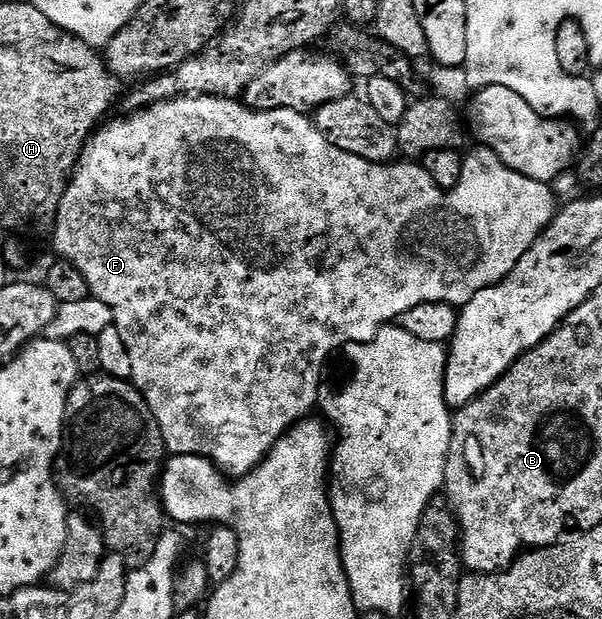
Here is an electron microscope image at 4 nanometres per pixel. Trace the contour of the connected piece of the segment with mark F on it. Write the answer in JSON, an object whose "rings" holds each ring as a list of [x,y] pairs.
{"rings":[[[176,96],[174,100],[163,100],[160,104],[150,104],[147,108],[142,108],[139,112],[133,112],[124,115],[124,120],[108,119],[88,139],[83,146],[83,151],[79,153],[79,163],[75,165],[75,171],[71,173],[71,178],[67,182],[67,189],[59,203],[59,213],[55,219],[53,237],[55,236],[55,256],[69,261],[81,274],[85,274],[85,282],[89,282],[91,296],[105,302],[106,306],[112,311],[114,320],[113,327],[121,334],[125,342],[125,350],[129,350],[129,362],[133,362],[133,374],[130,383],[134,384],[135,389],[143,396],[147,408],[151,412],[151,417],[157,422],[157,426],[163,435],[163,447],[171,456],[204,456],[222,470],[228,477],[242,478],[251,473],[251,471],[267,457],[268,452],[287,432],[291,431],[301,420],[312,415],[311,407],[315,404],[315,399],[319,396],[319,379],[323,376],[323,367],[327,364],[331,352],[338,348],[346,349],[353,344],[368,344],[374,336],[383,328],[388,327],[392,322],[398,321],[399,317],[404,316],[409,310],[413,310],[422,304],[449,304],[452,306],[462,306],[470,302],[478,292],[486,288],[493,288],[501,283],[503,279],[512,272],[521,262],[521,258],[537,242],[537,238],[542,236],[543,231],[551,225],[551,219],[554,218],[557,211],[555,196],[551,193],[552,185],[540,184],[531,178],[519,174],[516,170],[510,169],[494,153],[492,149],[484,146],[477,147],[476,152],[467,152],[461,182],[457,182],[455,188],[439,188],[429,178],[429,174],[423,169],[419,162],[388,162],[385,164],[375,164],[372,160],[361,158],[357,154],[349,154],[337,146],[333,146],[323,134],[315,129],[312,117],[310,115],[282,108],[281,110],[269,110],[268,112],[253,112],[250,108],[244,106],[238,99],[224,98],[222,96]]]}

